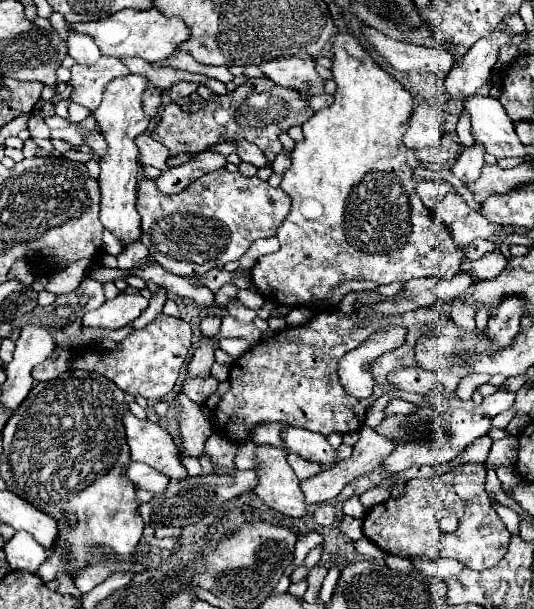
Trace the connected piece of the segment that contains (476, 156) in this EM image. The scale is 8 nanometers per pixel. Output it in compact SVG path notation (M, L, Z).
M475 143L475 147L471 149L465 149L461 151L459 159L455 161L455 165L451 167L451 173L461 179L463 183L471 183L471 181L477 181L479 175L481 175L481 169L483 169L483 147L479 147L479 143Z

